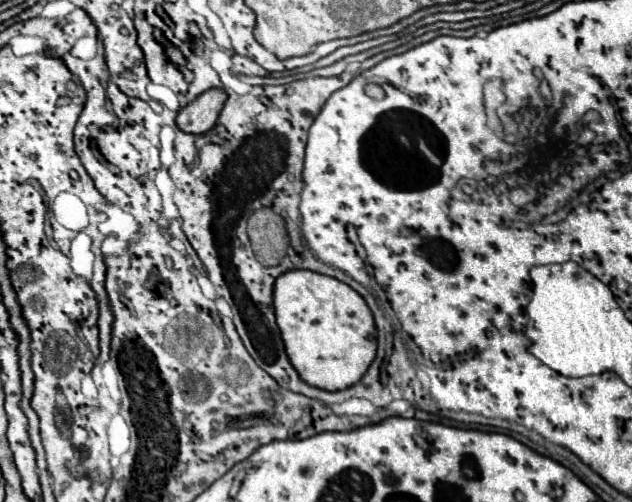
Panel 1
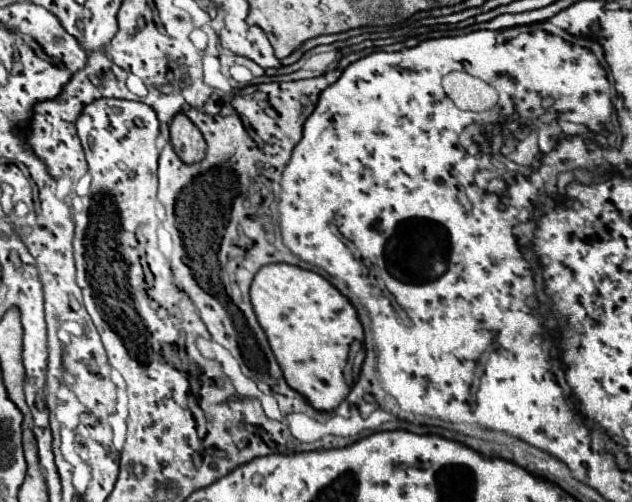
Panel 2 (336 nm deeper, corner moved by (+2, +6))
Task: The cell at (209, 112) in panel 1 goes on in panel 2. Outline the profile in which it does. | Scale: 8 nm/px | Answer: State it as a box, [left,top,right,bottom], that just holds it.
[170,113,206,163]

